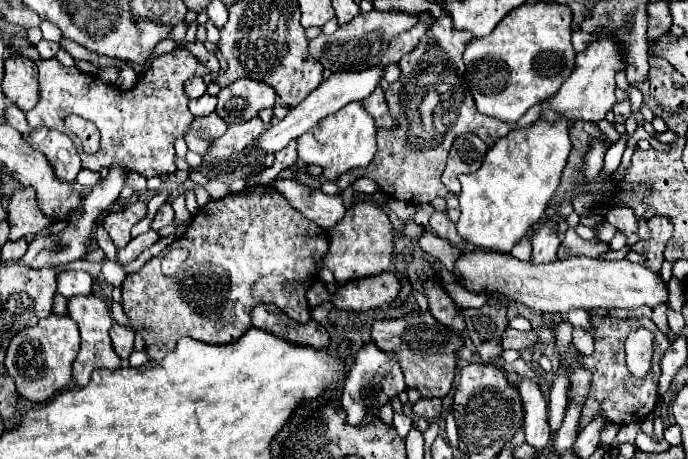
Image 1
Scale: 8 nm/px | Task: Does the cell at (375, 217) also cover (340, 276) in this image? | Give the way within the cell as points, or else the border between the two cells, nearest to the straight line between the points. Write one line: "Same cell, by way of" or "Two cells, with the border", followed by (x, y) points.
Same cell, by way of (362, 234), (357, 245)

